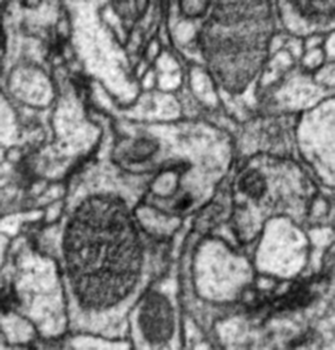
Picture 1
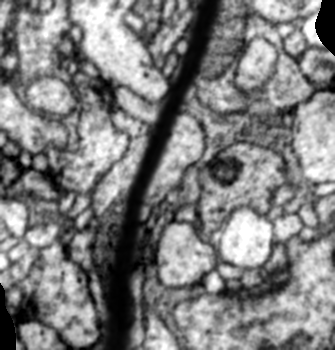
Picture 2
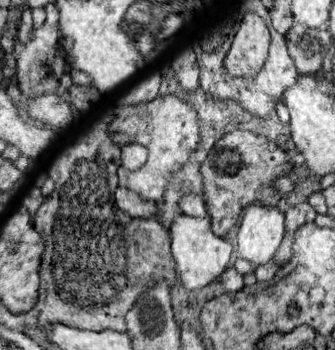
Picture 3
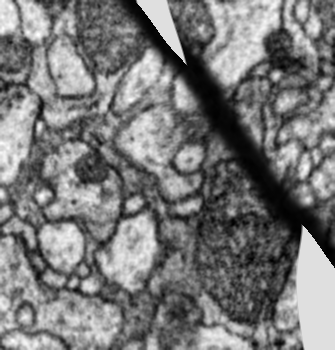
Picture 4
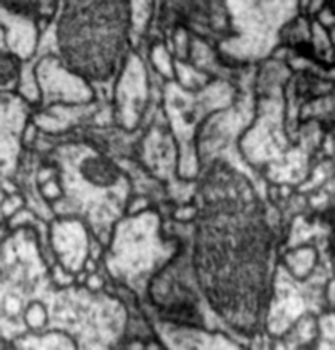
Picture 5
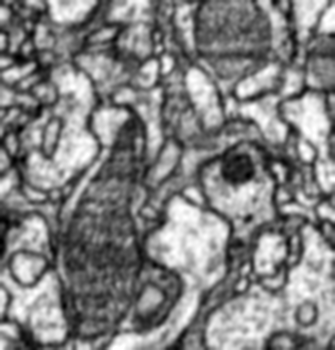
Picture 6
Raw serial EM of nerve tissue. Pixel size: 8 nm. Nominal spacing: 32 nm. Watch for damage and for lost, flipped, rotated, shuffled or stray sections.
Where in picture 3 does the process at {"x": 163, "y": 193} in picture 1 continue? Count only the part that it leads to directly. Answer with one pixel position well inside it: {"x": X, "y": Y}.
{"x": 134, "y": 157}

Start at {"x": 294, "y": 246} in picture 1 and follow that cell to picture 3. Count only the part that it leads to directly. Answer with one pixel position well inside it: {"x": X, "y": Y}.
{"x": 261, "y": 233}

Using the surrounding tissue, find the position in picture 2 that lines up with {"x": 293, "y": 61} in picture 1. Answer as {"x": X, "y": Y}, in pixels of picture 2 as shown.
{"x": 272, "y": 49}

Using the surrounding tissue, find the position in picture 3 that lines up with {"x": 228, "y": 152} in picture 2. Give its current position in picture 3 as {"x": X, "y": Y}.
{"x": 228, "y": 143}

